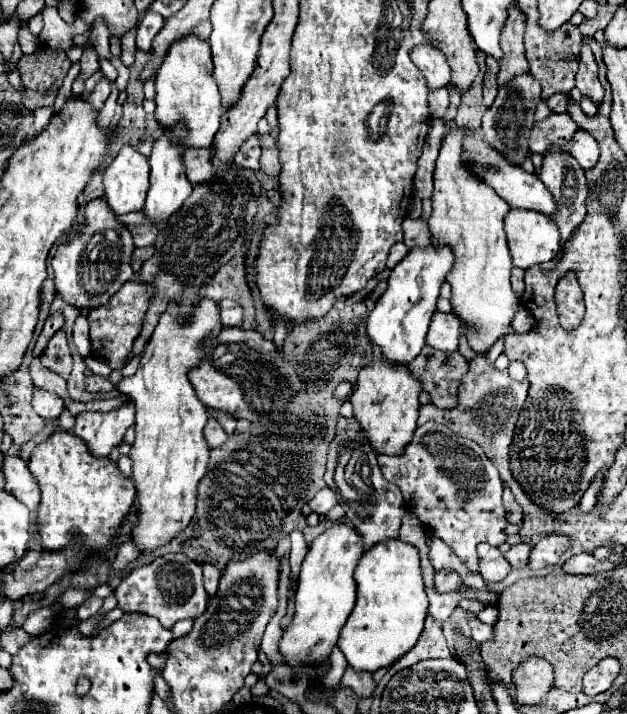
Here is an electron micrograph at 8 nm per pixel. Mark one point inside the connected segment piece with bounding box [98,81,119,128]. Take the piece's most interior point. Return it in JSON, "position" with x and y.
{"position":[105,115]}

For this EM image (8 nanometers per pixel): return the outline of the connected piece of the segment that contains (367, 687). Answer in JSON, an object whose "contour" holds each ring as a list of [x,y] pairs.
{"contour":[[[349,667],[345,669],[341,683],[345,687],[351,687],[357,693],[357,697],[371,697],[371,693],[375,689],[371,673],[361,673],[361,671],[355,671],[355,669],[349,669]]]}

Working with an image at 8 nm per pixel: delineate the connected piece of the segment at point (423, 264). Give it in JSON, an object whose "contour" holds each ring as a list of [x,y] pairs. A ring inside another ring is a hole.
{"contour":[[[429,245],[427,249],[415,247],[407,257],[391,271],[389,287],[379,297],[375,309],[367,317],[367,337],[373,349],[387,361],[409,365],[425,345],[425,335],[435,313],[435,303],[439,297],[441,283],[445,281],[449,269],[453,267],[451,249],[437,249]]]}

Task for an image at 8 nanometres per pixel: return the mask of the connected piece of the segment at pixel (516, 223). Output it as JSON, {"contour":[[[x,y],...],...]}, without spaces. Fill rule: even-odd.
{"contour":[[[511,209],[507,213],[505,233],[513,265],[521,269],[551,261],[561,247],[557,225],[547,215],[527,209]]]}

